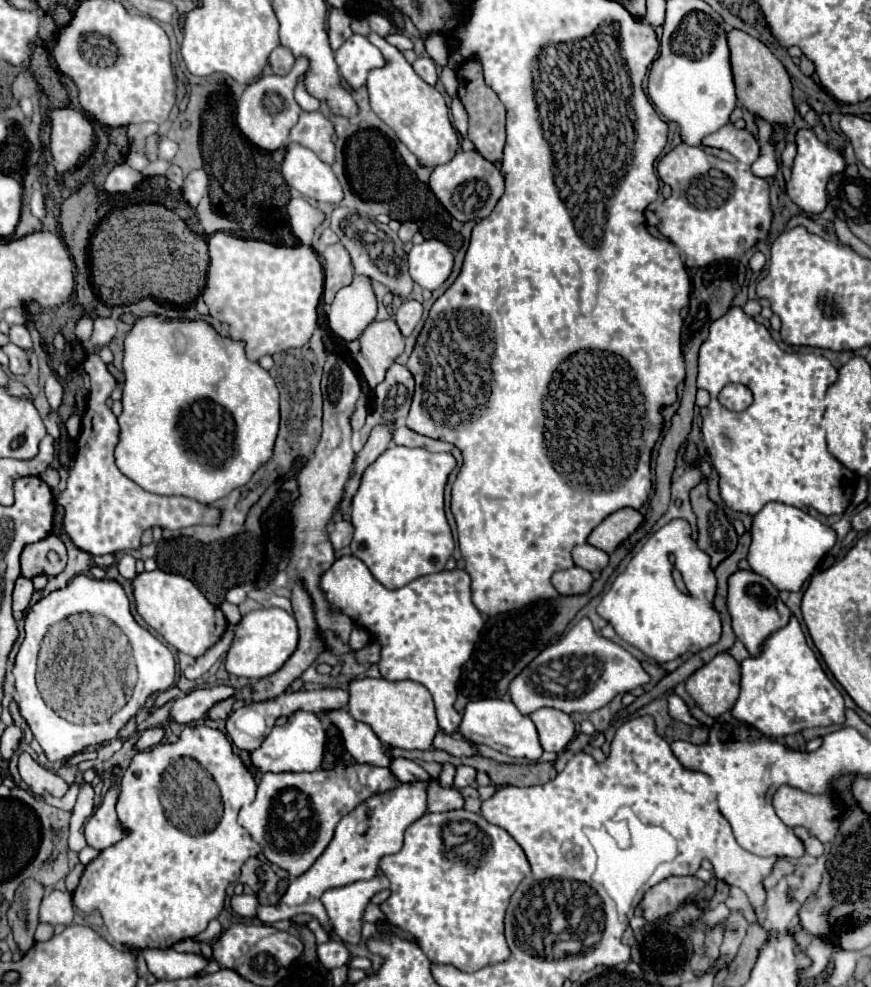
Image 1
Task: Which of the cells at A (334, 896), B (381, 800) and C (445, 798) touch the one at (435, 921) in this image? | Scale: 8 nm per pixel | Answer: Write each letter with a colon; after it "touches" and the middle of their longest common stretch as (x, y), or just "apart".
A: touches (388, 880)
B: touches (402, 840)
C: touches (445, 811)

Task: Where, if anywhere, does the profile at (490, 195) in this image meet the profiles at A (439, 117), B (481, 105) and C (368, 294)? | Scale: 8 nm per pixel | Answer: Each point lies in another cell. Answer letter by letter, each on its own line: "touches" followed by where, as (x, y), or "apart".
A: touches (447, 161)
B: touches (484, 157)
C: apart

